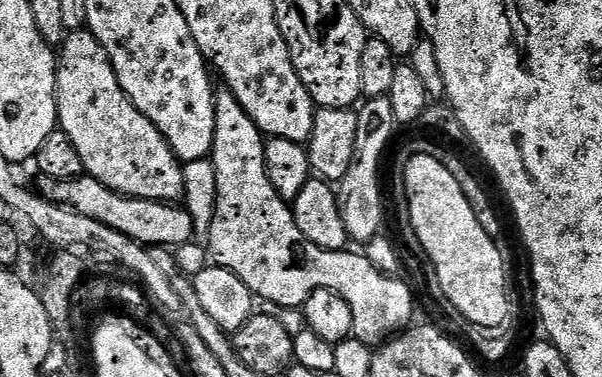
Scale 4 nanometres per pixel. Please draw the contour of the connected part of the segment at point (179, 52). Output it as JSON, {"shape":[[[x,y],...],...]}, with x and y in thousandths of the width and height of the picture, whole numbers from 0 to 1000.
{"shape":[[[291,45],[274,77],[254,77],[251,135],[204,135],[204,156],[188,164],[188,180],[198,204],[198,225],[208,239],[224,289],[231,289],[231,300],[238,300],[238,310],[249,316],[257,342],[264,342],[264,353],[281,379],[281,393],[296,424],[334,422],[349,408],[354,353],[360,342],[357,228],[354,231],[352,215],[347,212],[349,180],[311,66],[311,45]]]}

